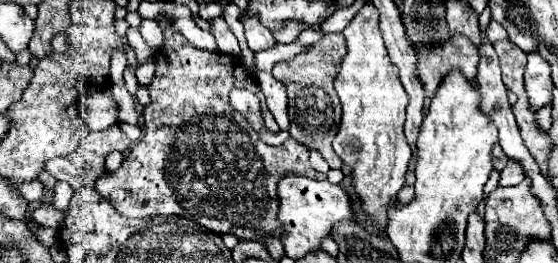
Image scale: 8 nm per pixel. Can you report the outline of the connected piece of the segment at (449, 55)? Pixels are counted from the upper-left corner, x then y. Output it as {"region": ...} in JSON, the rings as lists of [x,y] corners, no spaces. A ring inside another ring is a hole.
{"region":[[[455,34],[445,46],[419,46],[417,48],[417,78],[423,84],[425,94],[431,98],[437,92],[441,78],[451,70],[461,70],[469,80],[475,80],[479,64],[479,52],[469,42]]]}

